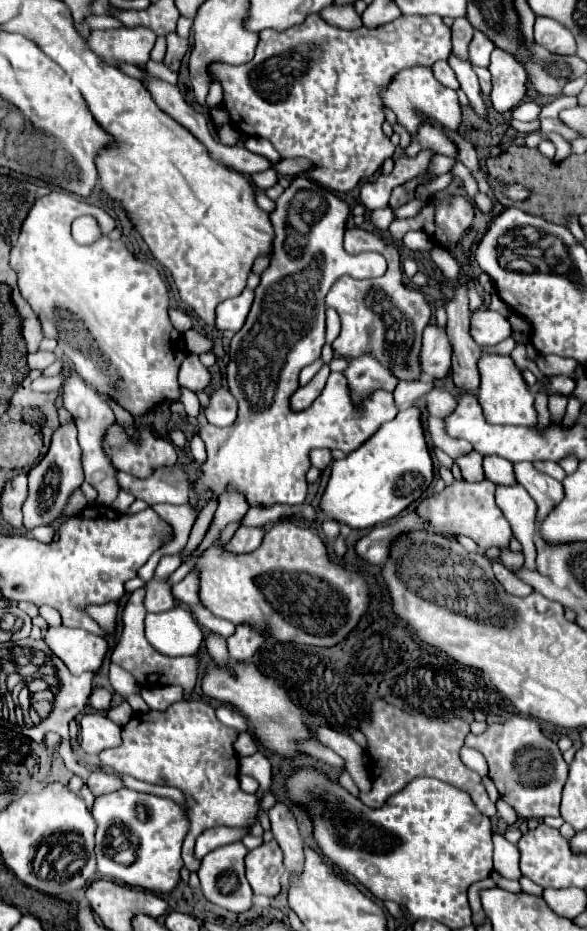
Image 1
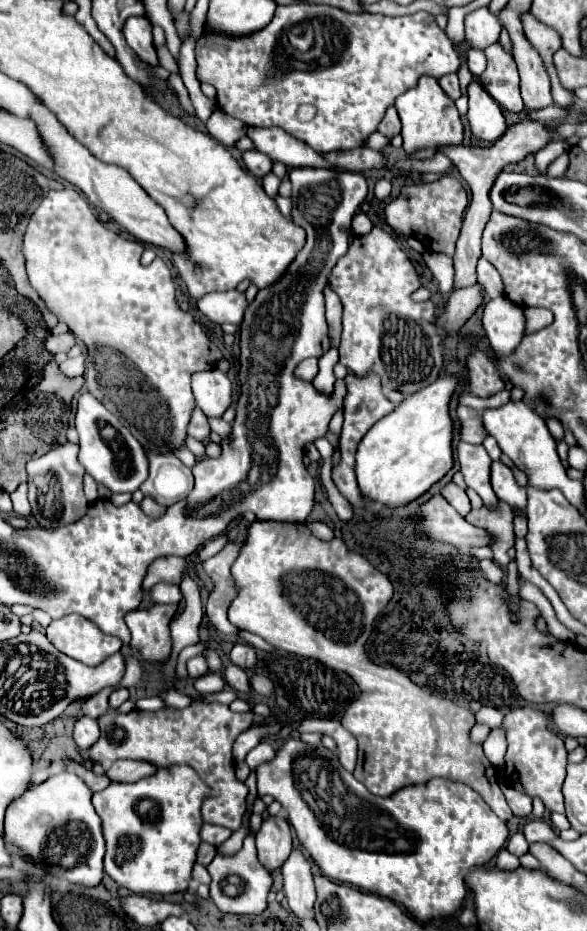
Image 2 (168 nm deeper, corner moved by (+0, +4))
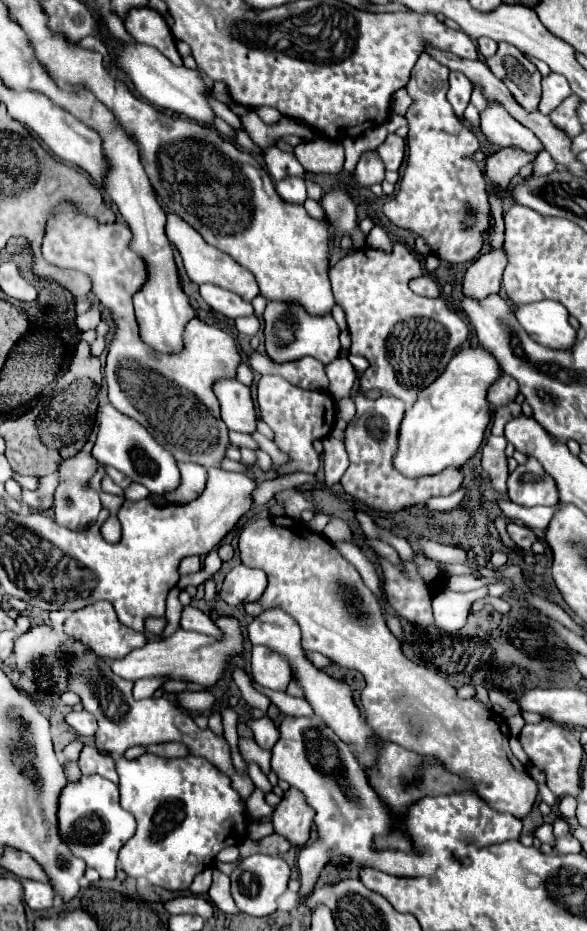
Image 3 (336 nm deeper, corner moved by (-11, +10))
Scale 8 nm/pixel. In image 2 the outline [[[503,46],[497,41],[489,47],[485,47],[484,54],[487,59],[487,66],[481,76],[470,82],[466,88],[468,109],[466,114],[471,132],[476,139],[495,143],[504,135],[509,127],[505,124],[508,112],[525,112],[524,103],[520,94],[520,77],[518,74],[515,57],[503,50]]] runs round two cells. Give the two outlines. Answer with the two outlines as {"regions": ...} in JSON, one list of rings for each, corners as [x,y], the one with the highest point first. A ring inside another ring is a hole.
{"regions":[[[[498,41],[485,47],[487,66],[483,74],[476,79],[505,114],[509,115],[508,112],[523,113],[525,109],[520,94],[517,63],[515,57],[503,49]]],[[[473,80],[467,85],[466,96],[468,99],[468,109],[466,114],[471,132],[476,139],[495,143],[504,135],[509,127],[509,122],[505,124],[507,117],[499,104],[489,96],[483,85]]]]}

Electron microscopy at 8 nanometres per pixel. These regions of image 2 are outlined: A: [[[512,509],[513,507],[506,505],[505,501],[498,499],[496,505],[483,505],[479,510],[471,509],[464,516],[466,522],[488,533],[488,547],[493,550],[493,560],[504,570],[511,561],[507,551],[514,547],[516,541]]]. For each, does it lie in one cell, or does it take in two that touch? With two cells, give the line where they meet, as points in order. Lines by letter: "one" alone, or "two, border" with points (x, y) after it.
A: one

